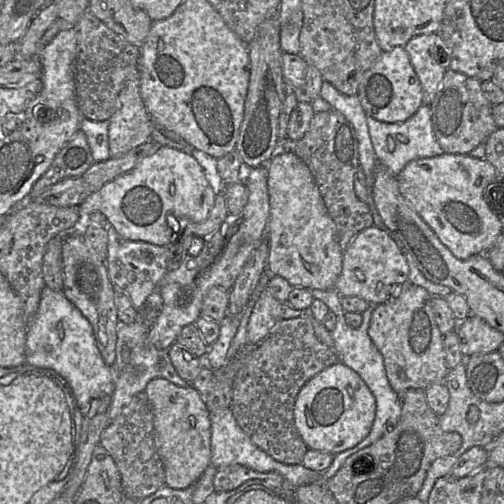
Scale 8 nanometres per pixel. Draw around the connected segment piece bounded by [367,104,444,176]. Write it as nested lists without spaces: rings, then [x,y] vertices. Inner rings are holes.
[[[422,104],[411,117],[403,122],[382,122],[367,115],[367,126],[378,163],[391,170],[395,176],[399,175],[411,160],[444,153],[433,132],[429,105]]]

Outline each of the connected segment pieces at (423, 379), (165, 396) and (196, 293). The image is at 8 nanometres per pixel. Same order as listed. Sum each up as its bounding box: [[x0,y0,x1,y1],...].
[[368,282,448,395],[144,378,211,488],[149,166,270,350]]

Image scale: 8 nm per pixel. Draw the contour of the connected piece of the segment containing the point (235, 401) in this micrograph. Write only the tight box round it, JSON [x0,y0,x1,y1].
[226,316,338,465]

